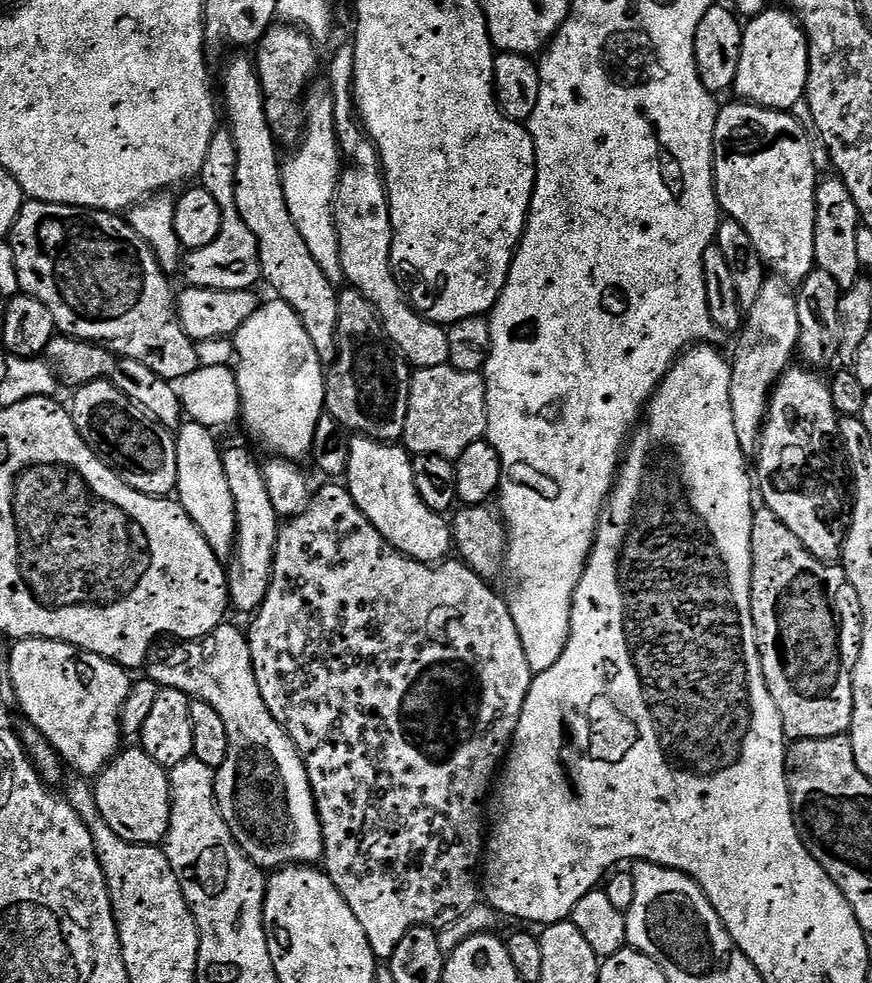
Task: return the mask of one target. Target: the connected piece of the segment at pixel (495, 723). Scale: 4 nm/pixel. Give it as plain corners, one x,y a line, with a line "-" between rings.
328,482
325,484
328,484
325,488
320,488
317,492
315,489
311,493
304,511
291,517
281,527
276,543
276,553
272,559
270,586
266,590
266,598
251,617
251,620
253,619
252,625
246,628
246,635
250,646
254,678
258,682
262,702
266,702
266,710
270,710
270,714
274,714
276,721
287,730
288,737
296,743
296,749
304,757
304,765
312,783
312,793
316,795
316,806
320,814
320,825
324,835
323,871
328,873
328,877
332,879
334,886
342,894
346,906
350,906
350,910
354,910
354,918
358,918
358,922
362,922
362,930
366,930
366,942
370,942
370,950
376,955
377,961
387,962
391,960
398,942
402,942
402,938
406,938
406,934
411,928
441,930
448,924
454,923
456,919
462,918
481,899
482,888
478,883
478,869
481,867
482,857
486,851
486,805
490,800
490,789
501,771
502,761
507,757
512,736
518,730
518,722
522,718
522,706
526,702
526,694
532,685
534,673
530,670
530,662
526,662
526,650
522,650
522,638
518,638
518,626
514,626
509,601
505,597
503,600
492,589
493,585
489,581
474,570
470,570
467,564
459,558
449,558
439,564
423,564
417,560
411,560
409,556
404,556
386,538
382,538
382,534
370,522
370,518
366,518
366,514
354,502
354,498
348,493
347,487
343,483

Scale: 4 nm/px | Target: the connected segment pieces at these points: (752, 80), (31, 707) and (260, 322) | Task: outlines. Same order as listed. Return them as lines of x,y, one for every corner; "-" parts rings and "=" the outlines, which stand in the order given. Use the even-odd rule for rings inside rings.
764,11
744,24
744,45
734,92
741,101
760,108
792,110
808,91
808,38
791,12
779,11
=
17,640
10,651
10,678
13,679
19,711
24,711
24,720
43,734
71,771
87,778
99,776
122,748
120,711
128,697
129,673
112,660
93,652
83,652
61,640
=
279,298
269,304
261,303
256,313
236,331
234,337
234,371
240,395
242,424
245,424
277,457
300,462
311,453
314,430
318,418
325,415
324,378
325,365
310,342
310,334
302,326
298,314

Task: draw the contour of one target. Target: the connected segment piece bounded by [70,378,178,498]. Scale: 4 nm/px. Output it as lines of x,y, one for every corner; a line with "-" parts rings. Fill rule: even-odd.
107,378
92,380
88,384
79,385
73,392
76,393
72,396
72,404
70,403
72,421
78,434
82,434
86,446
90,446
90,450
94,450
97,456
108,467
114,469
134,490
147,496
171,497
175,493
178,482
175,435
169,429
162,427
139,404
130,402
130,398
126,398
126,394
122,394
122,390
118,390

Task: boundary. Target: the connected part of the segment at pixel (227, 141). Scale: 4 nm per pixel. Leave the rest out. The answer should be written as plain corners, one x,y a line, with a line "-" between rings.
227,130
216,131
214,138
210,142
210,150
206,154
206,162
198,180
207,192
214,194
214,202
218,202
218,206
224,212
224,221
218,238
214,238
214,242
210,242
210,246
202,246
187,253
186,259
182,264
182,273
184,272
185,278
188,279
187,283
193,288
209,288
210,290
255,289
257,287
255,284
261,283
262,280
260,251
254,234
250,234
246,222
242,222
242,218
236,209
236,151
234,150
231,132

